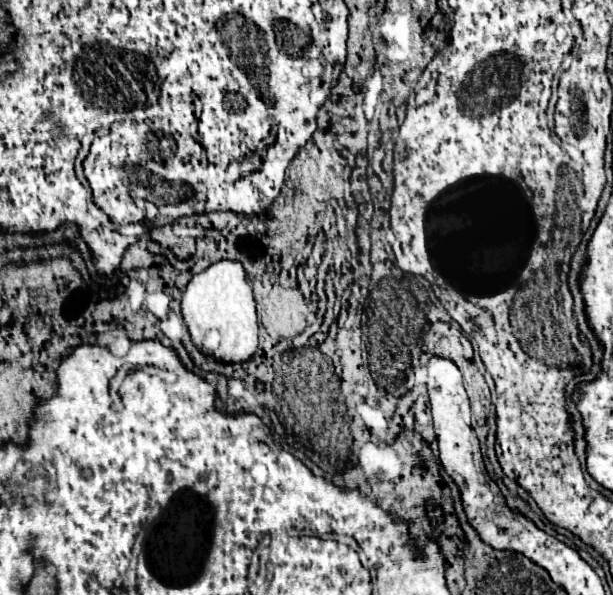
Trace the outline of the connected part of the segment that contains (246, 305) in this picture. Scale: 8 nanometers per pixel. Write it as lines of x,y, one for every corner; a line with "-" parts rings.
218,261
194,275
182,295
182,317
194,347
220,363
246,363
258,347
258,321
252,287
238,261

